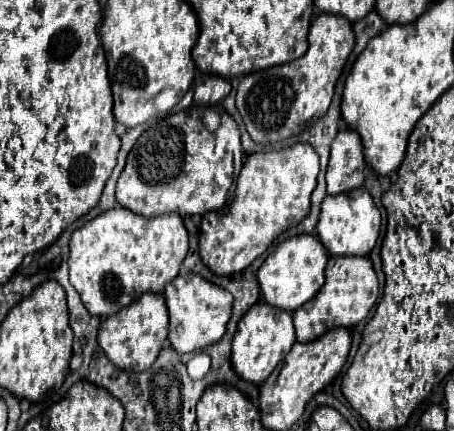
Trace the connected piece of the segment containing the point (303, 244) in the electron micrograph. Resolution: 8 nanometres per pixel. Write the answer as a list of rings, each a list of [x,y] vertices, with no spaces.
[[[296,235],[282,241],[262,263],[256,273],[262,297],[268,305],[284,311],[296,311],[300,305],[310,301],[318,289],[324,285],[324,269],[328,263],[328,253],[320,245],[316,235]]]

